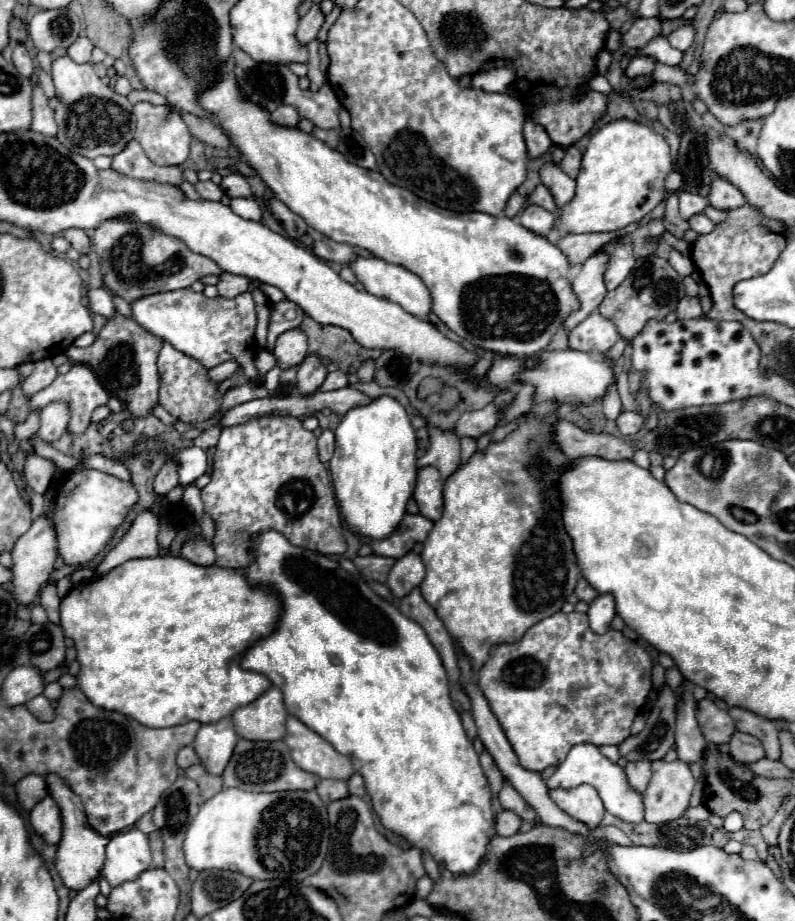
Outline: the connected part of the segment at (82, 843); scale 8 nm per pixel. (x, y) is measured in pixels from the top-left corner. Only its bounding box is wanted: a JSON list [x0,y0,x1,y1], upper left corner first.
[46,775,108,891]

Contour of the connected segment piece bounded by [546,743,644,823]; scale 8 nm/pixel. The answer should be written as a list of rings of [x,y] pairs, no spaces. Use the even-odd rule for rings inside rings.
[[[580,743],[580,745],[574,745],[568,753],[568,757],[562,761],[562,765],[556,769],[556,773],[552,777],[546,779],[546,785],[548,789],[570,789],[570,787],[578,787],[582,783],[588,783],[592,785],[604,805],[606,805],[606,811],[612,813],[614,817],[618,819],[624,819],[624,821],[630,821],[630,823],[638,823],[644,819],[644,805],[642,805],[642,795],[632,791],[624,779],[624,771],[620,769],[620,765],[616,763],[610,763],[600,751],[598,747],[594,747],[592,743]]]

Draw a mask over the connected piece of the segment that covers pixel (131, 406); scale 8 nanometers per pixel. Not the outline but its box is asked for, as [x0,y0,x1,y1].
[66,315,164,417]

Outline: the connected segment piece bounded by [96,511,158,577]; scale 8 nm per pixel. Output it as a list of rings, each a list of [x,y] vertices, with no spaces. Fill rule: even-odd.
[[[142,511],[134,519],[128,533],[120,539],[120,543],[102,559],[102,563],[96,567],[96,577],[108,573],[116,565],[122,565],[128,559],[136,557],[154,557],[158,555],[158,527],[156,527],[156,515],[152,511]]]

